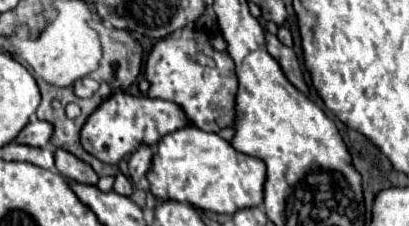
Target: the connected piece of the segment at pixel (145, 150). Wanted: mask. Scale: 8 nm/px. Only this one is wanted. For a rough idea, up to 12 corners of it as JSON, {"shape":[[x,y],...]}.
{"shape":[[141,147],[129,159],[133,183],[147,175],[153,159],[151,147]]}

